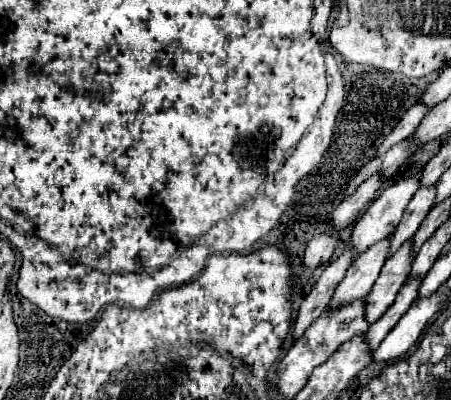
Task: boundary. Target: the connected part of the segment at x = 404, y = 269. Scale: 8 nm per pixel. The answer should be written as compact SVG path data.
M414 237L404 241L402 247L392 257L386 259L380 271L380 277L376 279L372 291L366 295L368 299L366 321L368 323L374 323L384 315L384 311L394 303L400 287L406 283L412 271L412 259L414 259L412 243L414 243Z

